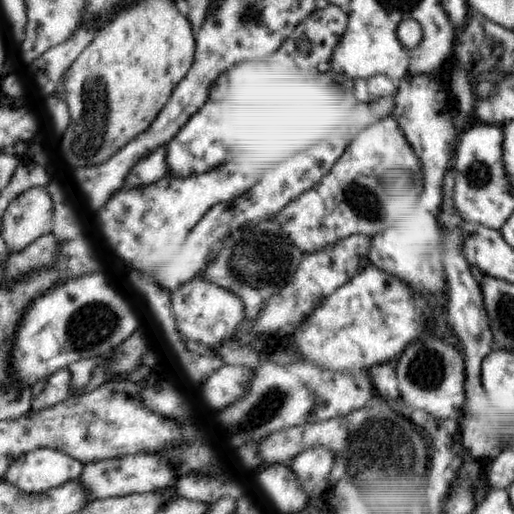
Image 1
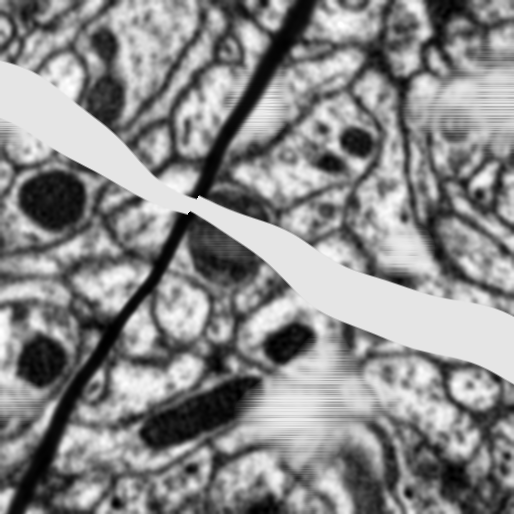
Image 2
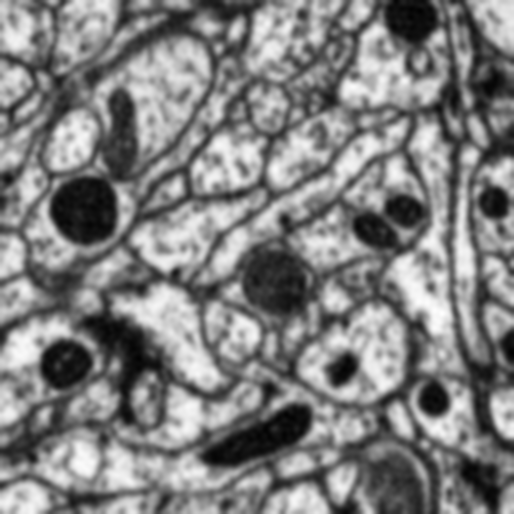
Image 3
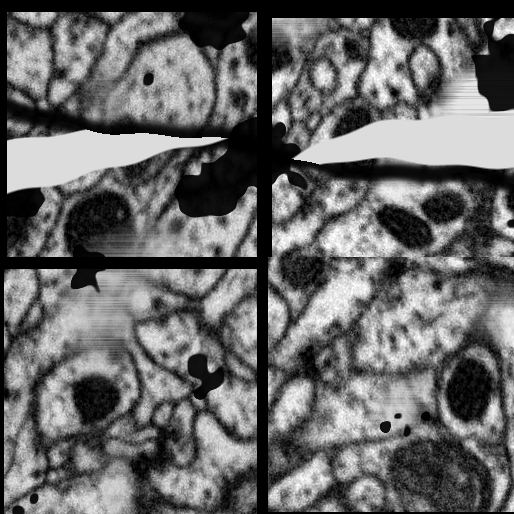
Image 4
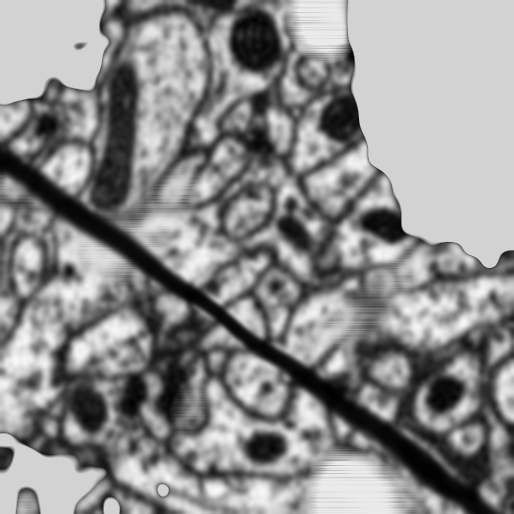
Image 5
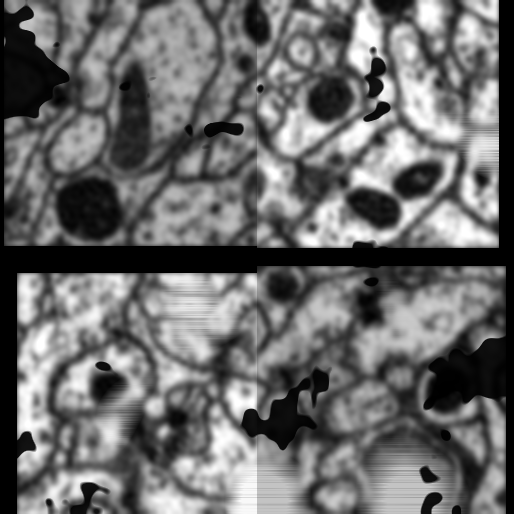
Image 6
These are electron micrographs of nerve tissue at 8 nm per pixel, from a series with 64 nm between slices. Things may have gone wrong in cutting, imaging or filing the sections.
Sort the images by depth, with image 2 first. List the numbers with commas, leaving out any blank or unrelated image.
2, 3, 1, 4, 6, 5

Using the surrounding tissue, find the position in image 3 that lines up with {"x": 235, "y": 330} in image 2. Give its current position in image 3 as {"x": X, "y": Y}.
{"x": 284, "y": 356}

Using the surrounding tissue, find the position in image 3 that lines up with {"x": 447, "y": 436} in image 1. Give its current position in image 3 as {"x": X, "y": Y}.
{"x": 459, "y": 465}

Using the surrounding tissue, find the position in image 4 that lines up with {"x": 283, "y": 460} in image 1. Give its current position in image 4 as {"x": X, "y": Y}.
{"x": 343, "y": 480}

